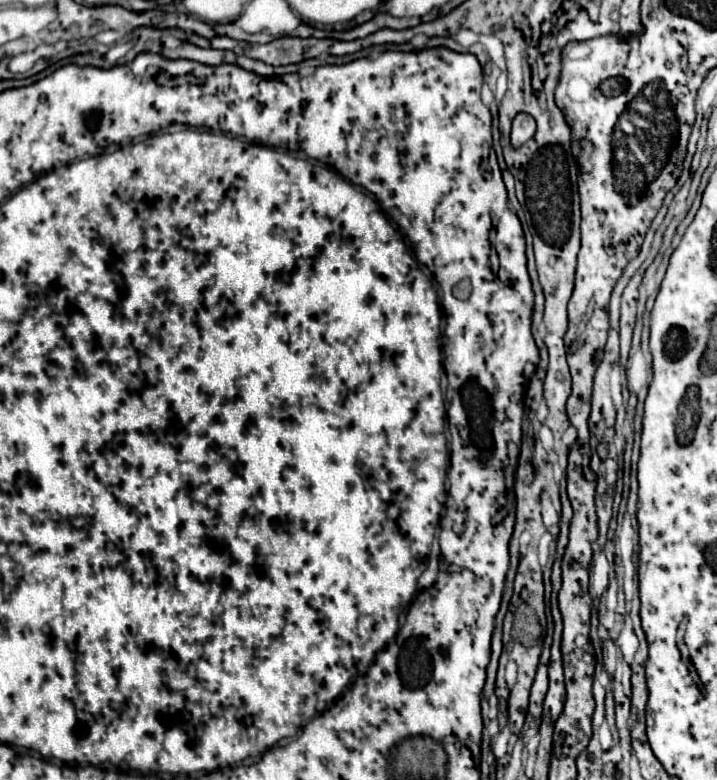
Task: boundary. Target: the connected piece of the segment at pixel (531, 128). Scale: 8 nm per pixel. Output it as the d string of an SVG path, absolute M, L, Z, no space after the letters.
M517 114L513 118L513 130L510 133L510 143L517 148L525 144L535 134L535 122L529 114Z

